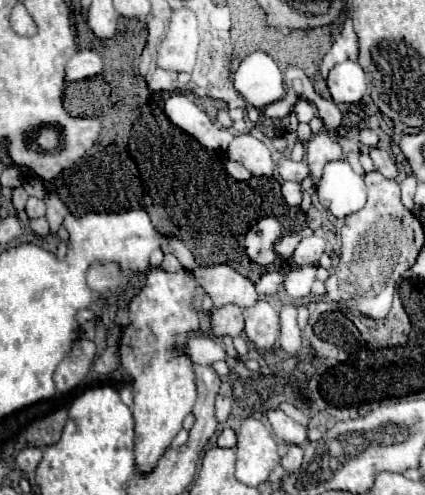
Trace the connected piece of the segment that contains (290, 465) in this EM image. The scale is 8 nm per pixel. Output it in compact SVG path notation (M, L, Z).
M291 444L291 446L289 446L289 452L281 458L281 466L285 468L287 474L291 474L291 472L297 472L297 470L299 470L301 460L303 460L303 448Z

